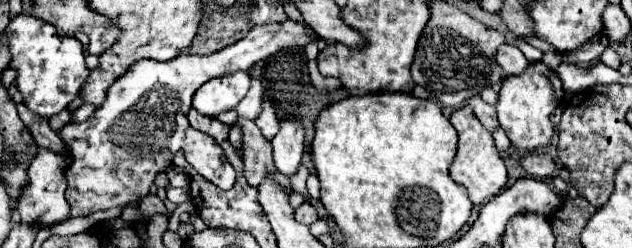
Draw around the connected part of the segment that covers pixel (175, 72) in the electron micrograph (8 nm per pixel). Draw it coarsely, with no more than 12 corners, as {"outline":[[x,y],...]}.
{"outline":[[299,21],[257,25],[211,55],[139,61],[71,151],[71,217],[149,195],[213,77],[309,43]]}

